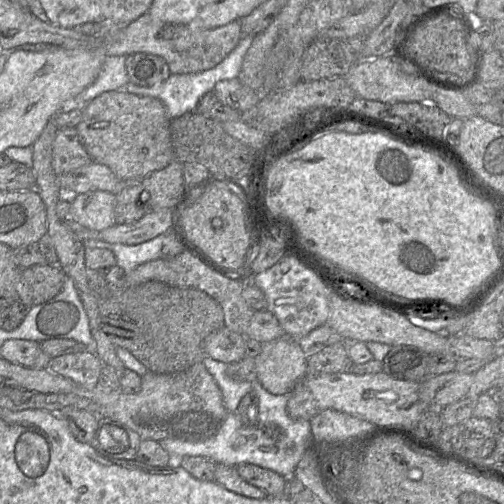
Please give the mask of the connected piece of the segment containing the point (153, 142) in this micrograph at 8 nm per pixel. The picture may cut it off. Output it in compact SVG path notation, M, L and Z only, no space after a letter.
M125 90L104 92L83 108L81 122L76 126L80 141L94 162L104 164L125 183L140 182L174 160L170 135L170 116L164 103L154 97L129 93Z

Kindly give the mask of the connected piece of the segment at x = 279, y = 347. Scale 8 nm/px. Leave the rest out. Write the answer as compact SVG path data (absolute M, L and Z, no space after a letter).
M282 337L262 344L261 353L255 357L256 380L273 395L289 396L297 382L306 375L307 355L297 339L291 337Z

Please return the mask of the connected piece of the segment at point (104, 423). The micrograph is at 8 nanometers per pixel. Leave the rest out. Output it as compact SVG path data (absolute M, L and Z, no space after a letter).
M99 417L97 429L89 444L104 457L136 460L141 441L140 436L126 425Z

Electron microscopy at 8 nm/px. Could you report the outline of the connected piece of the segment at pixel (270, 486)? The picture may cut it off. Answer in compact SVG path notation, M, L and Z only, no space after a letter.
M252 464L238 465L236 470L243 480L263 490L267 496L285 495L287 479L276 472Z

